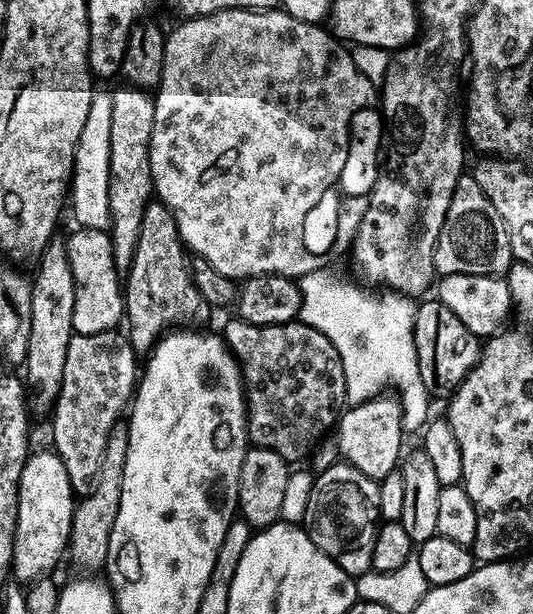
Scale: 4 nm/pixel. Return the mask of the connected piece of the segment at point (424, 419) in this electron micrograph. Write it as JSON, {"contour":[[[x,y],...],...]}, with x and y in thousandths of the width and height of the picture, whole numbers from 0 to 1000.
{"contour":[[[595,438],[574,451],[574,467],[578,461],[585,487],[582,480],[582,490],[565,502],[561,524],[602,534],[612,550],[645,577],[642,601],[649,607],[649,650],[655,658],[704,650],[719,638],[713,637],[719,630],[737,624],[750,635],[747,648],[760,704],[786,704],[807,682],[807,645],[799,627],[792,627],[784,575],[777,568],[782,489],[726,471],[692,471],[668,458],[638,461],[634,450],[608,440]]]}

